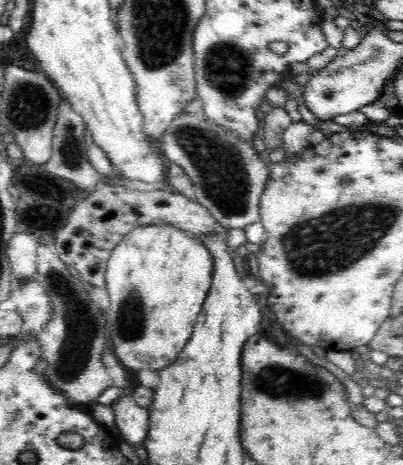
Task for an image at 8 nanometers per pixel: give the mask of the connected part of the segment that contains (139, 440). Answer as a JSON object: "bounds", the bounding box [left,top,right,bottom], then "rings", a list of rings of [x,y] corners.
{"bounds":[110,394,149,446],"rings":[[[131,394],[124,396],[110,407],[115,415],[116,428],[132,446],[144,446],[148,436],[149,409],[135,403]]]}

